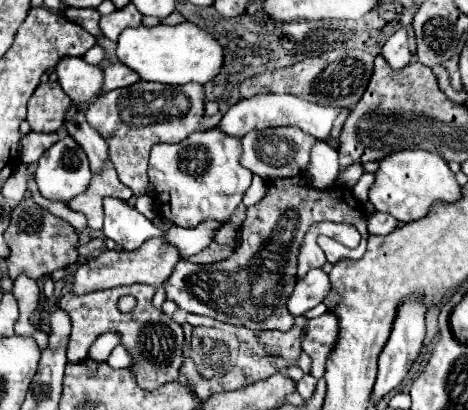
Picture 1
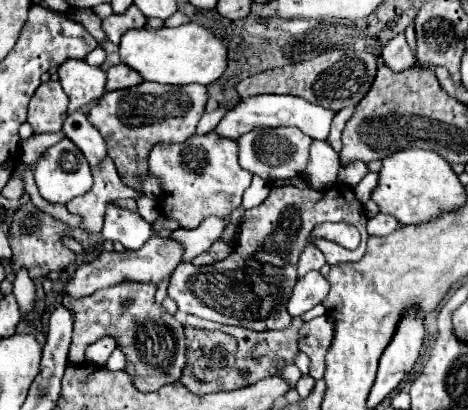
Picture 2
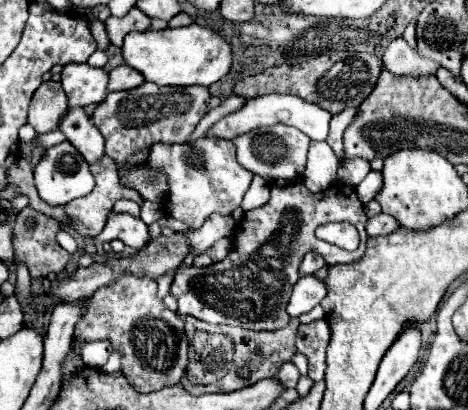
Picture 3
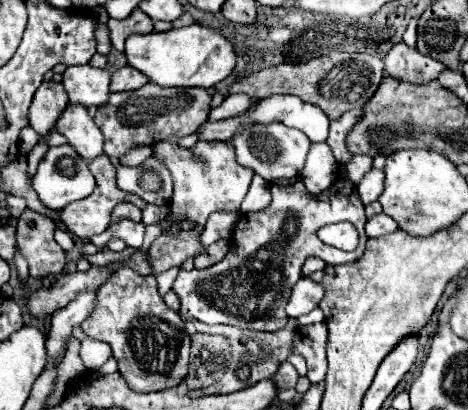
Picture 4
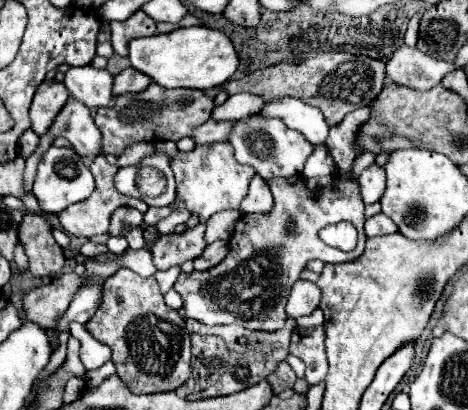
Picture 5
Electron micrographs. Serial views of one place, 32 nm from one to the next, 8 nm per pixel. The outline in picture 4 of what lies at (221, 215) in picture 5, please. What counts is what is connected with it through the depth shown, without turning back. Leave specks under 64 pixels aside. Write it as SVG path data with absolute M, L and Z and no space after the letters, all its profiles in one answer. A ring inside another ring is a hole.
M218 212L218 214L212 214L206 220L204 230L198 234L198 244L202 248L208 248L210 244L214 244L220 238L230 238L236 220L238 220L236 218L236 212L226 212L226 214L224 212Z

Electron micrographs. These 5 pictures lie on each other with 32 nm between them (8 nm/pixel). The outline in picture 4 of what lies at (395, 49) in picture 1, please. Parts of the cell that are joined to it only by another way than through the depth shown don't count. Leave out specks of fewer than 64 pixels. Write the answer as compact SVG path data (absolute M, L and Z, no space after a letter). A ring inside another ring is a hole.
M404 42L392 44L392 48L384 56L384 64L390 76L414 84L424 84L428 80L434 80L442 70L446 70L444 64L432 60L430 56L420 54L416 48L406 46Z

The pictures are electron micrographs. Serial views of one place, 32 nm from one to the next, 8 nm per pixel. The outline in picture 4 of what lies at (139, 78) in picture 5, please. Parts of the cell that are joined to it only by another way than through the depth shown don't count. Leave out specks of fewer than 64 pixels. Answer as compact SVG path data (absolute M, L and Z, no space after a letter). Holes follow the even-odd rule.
M124 66L116 72L112 72L112 80L110 80L110 92L126 92L126 90L138 90L148 82L148 78L144 74L140 74L138 70Z

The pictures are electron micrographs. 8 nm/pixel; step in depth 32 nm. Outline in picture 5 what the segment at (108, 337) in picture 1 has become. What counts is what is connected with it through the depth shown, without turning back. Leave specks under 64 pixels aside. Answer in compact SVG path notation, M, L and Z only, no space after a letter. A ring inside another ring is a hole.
M72 324L70 334L74 338L80 340L82 348L80 348L80 360L84 364L86 370L96 370L102 364L106 364L110 360L110 348L104 342L98 342L96 338L92 338L82 324Z

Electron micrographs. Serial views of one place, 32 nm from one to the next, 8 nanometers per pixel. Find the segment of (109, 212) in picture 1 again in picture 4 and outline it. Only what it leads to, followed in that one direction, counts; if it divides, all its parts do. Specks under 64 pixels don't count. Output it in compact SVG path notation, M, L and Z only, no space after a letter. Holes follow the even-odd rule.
M120 218L118 222L110 222L110 226L108 226L102 234L92 236L90 240L92 240L100 250L102 250L102 248L108 244L108 240L112 240L112 238L120 238L120 240L126 242L126 246L140 250L140 248L142 248L142 242L144 242L144 234L146 234L144 222L134 222L134 220L130 220L130 218Z

